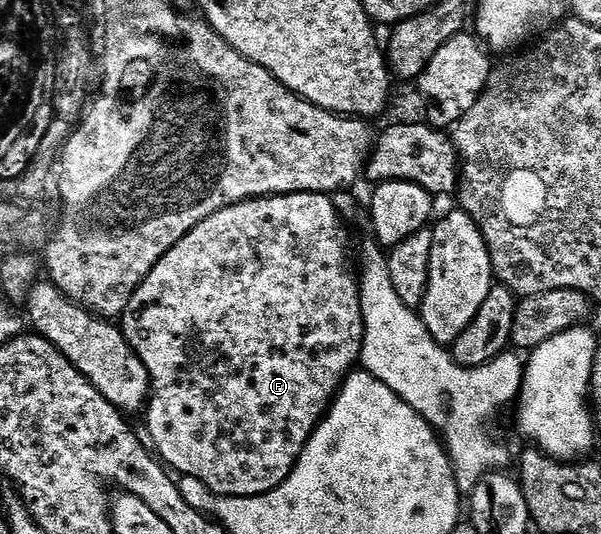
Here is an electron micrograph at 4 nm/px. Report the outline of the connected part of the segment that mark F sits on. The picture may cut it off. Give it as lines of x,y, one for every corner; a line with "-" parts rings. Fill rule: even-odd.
283,193
268,197
253,197
249,201
240,201
237,205
223,207
219,211
215,211
215,215
203,219
203,223
199,223
186,237
179,239
179,243
175,243
175,247
171,247
171,251
167,251
167,255
163,255
163,259
159,259
159,263
155,263
155,267
149,272
147,279
141,281
141,286
135,291
131,303
125,308
123,332
125,338
129,340
129,345
137,352
139,359
143,359
143,363
149,372
151,396
147,402
150,437
148,437
148,440
151,442
156,456
170,470
176,471
178,469
178,474
181,477
194,477
203,483
207,483
209,490
219,494
220,497
264,497
272,494
273,489
282,485
291,475
291,471
297,466
297,460
301,458
302,451
305,450
305,445
309,442
309,436
317,430
317,424
329,412
329,407
332,405
338,389
341,388
341,384
344,383
351,370
361,360
361,348
363,347
363,335
365,334
365,320
361,310
361,287
358,274
356,272
353,274
353,265
349,262
349,241
345,238
345,229
341,225
345,226
343,218
337,213
337,207
332,196
327,193

